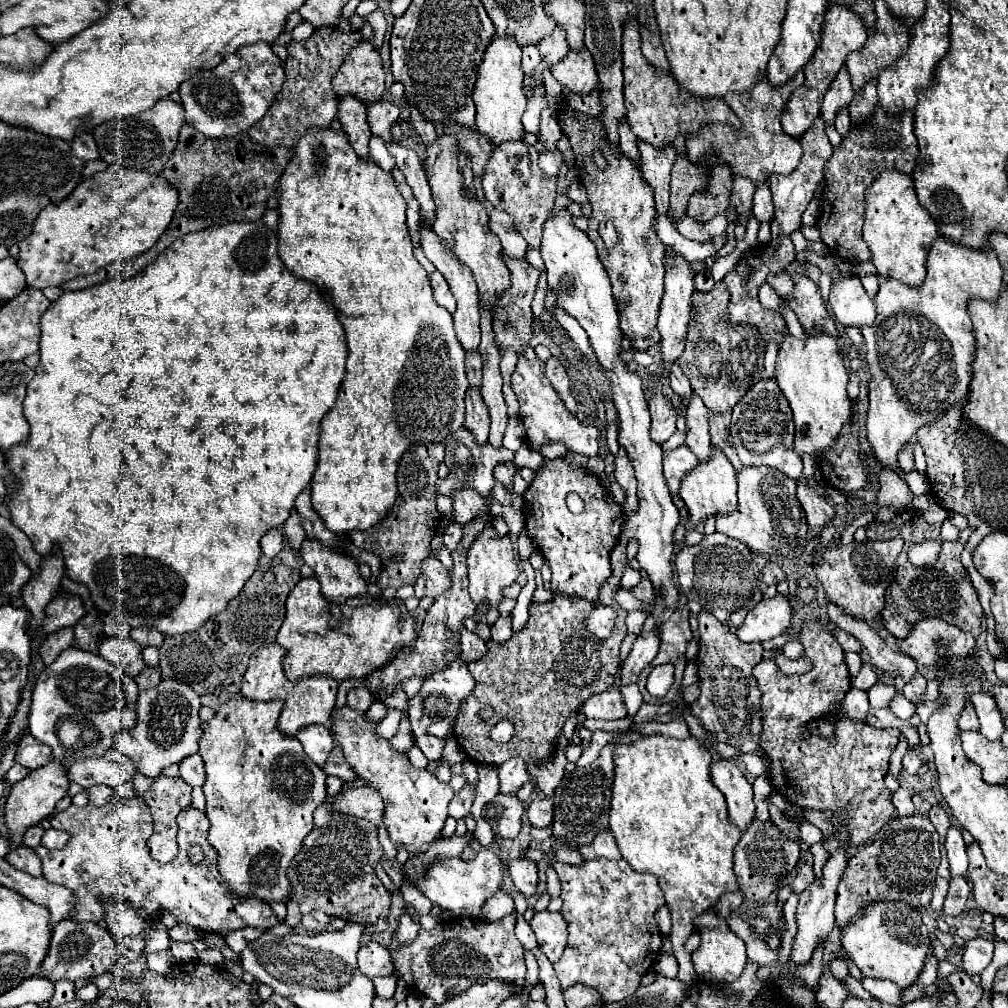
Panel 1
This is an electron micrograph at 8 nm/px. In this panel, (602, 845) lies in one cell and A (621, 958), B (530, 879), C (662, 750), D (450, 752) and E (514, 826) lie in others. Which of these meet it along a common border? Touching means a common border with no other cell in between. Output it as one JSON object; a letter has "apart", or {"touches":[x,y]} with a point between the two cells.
{"A":{"touches":[602,858]},"B":"apart","C":{"touches":[616,841]},"D":"apart","E":"apart"}

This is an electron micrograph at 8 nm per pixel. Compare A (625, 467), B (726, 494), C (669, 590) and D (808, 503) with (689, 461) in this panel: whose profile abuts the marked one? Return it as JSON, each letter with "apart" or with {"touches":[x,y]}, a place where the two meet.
{"A":"apart","B":{"touches":[684,476]},"C":{"touches":[664,476]},"D":"apart"}

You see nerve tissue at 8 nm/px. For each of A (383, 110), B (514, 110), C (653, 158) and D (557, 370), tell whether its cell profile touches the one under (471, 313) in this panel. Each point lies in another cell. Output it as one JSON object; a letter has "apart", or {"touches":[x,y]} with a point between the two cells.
{"A":"apart","B":"apart","C":"apart","D":"apart"}

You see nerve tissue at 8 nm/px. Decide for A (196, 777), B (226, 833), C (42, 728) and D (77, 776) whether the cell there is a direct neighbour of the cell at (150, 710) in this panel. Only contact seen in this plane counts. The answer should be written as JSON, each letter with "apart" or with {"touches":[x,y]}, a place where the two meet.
{"A":{"touches":[187,757]},"B":{"touches":[199,737]},"C":{"touches":[134,724]},"D":{"touches":[127,756]}}

